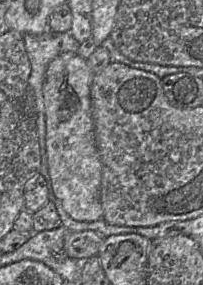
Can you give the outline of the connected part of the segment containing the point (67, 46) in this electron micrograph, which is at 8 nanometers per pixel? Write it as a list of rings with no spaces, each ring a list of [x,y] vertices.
[[[70,32],[44,33],[41,35],[23,34],[25,49],[28,54],[31,73],[28,80],[28,92],[34,97],[36,109],[36,133],[40,146],[41,165],[45,151],[45,106],[43,83],[49,63],[65,52],[78,52],[80,43]]]

